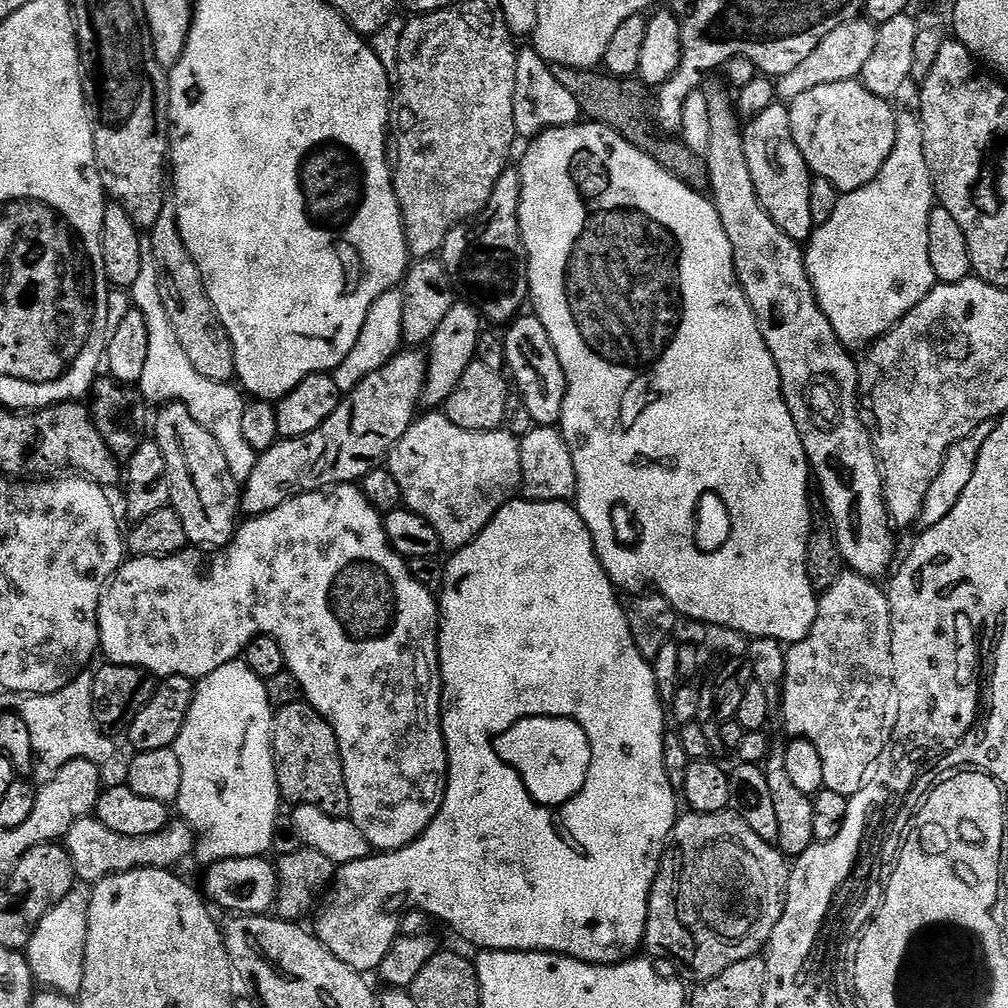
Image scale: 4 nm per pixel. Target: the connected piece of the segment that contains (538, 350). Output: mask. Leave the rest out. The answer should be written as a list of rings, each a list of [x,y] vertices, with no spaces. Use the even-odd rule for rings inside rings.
[[[534,314],[524,315],[517,315],[516,319],[507,325],[508,333],[503,333],[504,363],[507,371],[512,371],[511,383],[526,410],[530,410],[533,425],[556,426],[560,422],[566,394],[562,362],[558,362],[558,354],[550,342],[550,334],[546,334],[546,326],[542,326],[542,322]]]

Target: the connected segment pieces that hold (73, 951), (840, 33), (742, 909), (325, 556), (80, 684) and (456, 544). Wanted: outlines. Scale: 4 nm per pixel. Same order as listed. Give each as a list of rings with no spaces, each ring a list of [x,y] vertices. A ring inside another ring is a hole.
[[[73,890],[36,923],[26,949],[32,979],[45,989],[61,996],[79,997],[84,977],[86,930],[88,929],[89,893]]]
[[[857,18],[840,24],[838,30],[830,30],[822,42],[809,54],[803,62],[790,74],[779,77],[775,81],[776,94],[781,101],[790,102],[798,98],[798,94],[806,94],[806,90],[814,90],[814,86],[830,86],[830,82],[846,82],[864,75],[864,67],[870,54],[874,52],[877,25],[867,18]]]
[[[731,810],[714,814],[689,811],[687,815],[681,815],[672,827],[672,835],[660,859],[660,869],[650,890],[643,947],[646,952],[648,948],[649,957],[657,961],[673,960],[682,971],[692,972],[696,982],[703,982],[718,978],[718,974],[730,970],[734,962],[765,951],[774,926],[778,926],[784,913],[790,860],[779,847],[758,838],[758,834]]]
[[[356,484],[339,485],[341,500],[331,500],[328,494],[309,494],[296,496],[282,502],[274,510],[255,518],[248,518],[236,529],[236,535],[225,548],[209,554],[204,550],[185,550],[166,558],[146,558],[137,556],[125,559],[115,576],[108,581],[100,597],[100,613],[96,622],[100,626],[99,651],[105,652],[113,664],[129,664],[143,668],[160,678],[186,676],[203,678],[209,676],[214,668],[229,664],[243,653],[244,647],[256,636],[269,636],[278,642],[284,655],[287,671],[298,678],[303,699],[330,726],[340,743],[340,757],[348,791],[348,816],[362,830],[369,845],[381,853],[397,852],[414,843],[430,826],[444,801],[444,790],[448,783],[448,751],[444,745],[444,735],[440,725],[440,662],[438,659],[438,625],[440,610],[438,600],[410,574],[405,557],[399,556],[388,544],[384,517],[374,506],[368,504],[363,491]],[[208,648],[208,664],[187,664],[184,655],[196,656]]]
[[[81,674],[62,690],[45,696],[26,696],[19,702],[18,714],[30,732],[35,759],[39,763],[41,760],[48,770],[61,768],[66,762],[75,760],[89,760],[97,766],[104,766],[115,754],[116,748],[112,745],[115,743],[94,722],[91,675]]]
[[[428,410],[425,413],[425,416],[424,413],[417,415],[406,434],[402,434],[399,442],[392,447],[386,467],[394,482],[398,482],[403,507],[426,518],[426,522],[434,526],[441,549],[459,550],[467,546],[495,518],[498,510],[521,491],[520,441],[506,430],[462,430],[462,426],[454,426],[454,422],[450,422],[450,418],[440,410]]]

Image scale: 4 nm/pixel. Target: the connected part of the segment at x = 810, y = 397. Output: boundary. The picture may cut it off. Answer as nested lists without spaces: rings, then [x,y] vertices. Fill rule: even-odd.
[[[719,79],[717,80],[712,80],[709,84],[707,81],[702,88],[706,107],[710,110],[710,146],[706,157],[710,199],[718,210],[718,218],[722,218],[722,230],[726,230],[726,238],[730,238],[736,277],[744,288],[762,338],[774,358],[774,366],[778,366],[782,394],[794,418],[794,426],[798,426],[802,446],[808,455],[811,475],[815,483],[816,480],[820,483],[820,496],[824,499],[824,508],[828,511],[829,518],[832,519],[830,527],[832,535],[836,538],[840,556],[844,559],[845,565],[860,576],[880,578],[888,567],[889,569],[893,567],[894,528],[888,518],[888,507],[884,505],[884,487],[880,477],[880,463],[876,461],[876,450],[872,446],[869,429],[866,424],[864,429],[864,424],[860,421],[860,412],[856,409],[858,364],[855,359],[852,361],[853,353],[840,341],[838,334],[834,334],[834,326],[830,326],[826,314],[822,314],[818,306],[804,265],[801,245],[789,238],[760,205],[760,199],[754,190],[754,182],[750,178],[750,166],[746,166],[741,117],[737,113],[729,89]]]

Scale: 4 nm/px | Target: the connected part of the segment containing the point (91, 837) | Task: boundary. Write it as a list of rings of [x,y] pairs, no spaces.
[[[83,816],[78,822],[74,822],[74,826],[70,826],[62,844],[68,850],[68,857],[77,877],[81,881],[95,882],[135,868],[175,869],[175,864],[180,864],[187,856],[193,855],[194,832],[183,822],[172,822],[158,834],[130,838],[126,834],[114,834],[114,830],[106,830],[106,826],[102,826],[102,822],[92,816]]]

